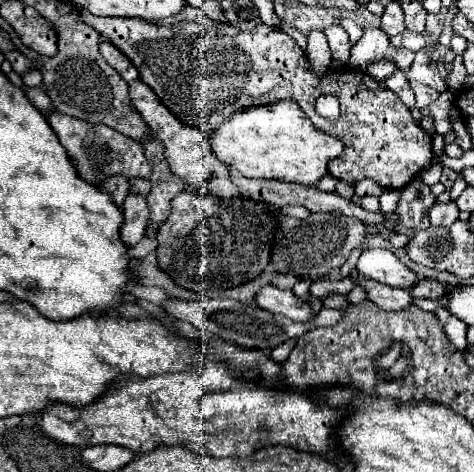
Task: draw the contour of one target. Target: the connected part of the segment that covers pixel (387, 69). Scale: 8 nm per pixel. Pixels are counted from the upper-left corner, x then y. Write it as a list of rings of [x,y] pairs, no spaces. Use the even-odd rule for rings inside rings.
[[[378,60],[378,62],[368,64],[368,74],[379,84],[384,84],[386,78],[395,70],[396,64],[392,60]]]

